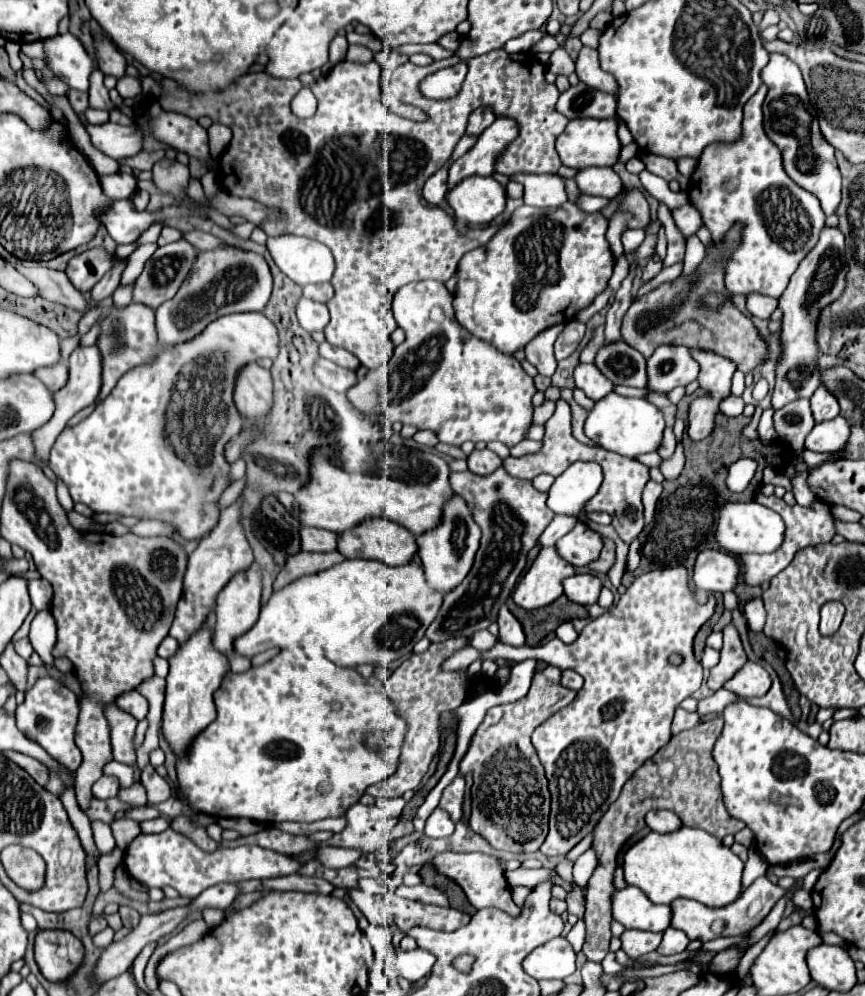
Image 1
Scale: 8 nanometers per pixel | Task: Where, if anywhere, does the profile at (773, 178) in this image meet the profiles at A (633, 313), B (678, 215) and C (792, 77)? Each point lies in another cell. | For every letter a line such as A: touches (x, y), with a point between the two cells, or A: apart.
A: touches (729, 251)
B: touches (697, 208)
C: touches (782, 158)

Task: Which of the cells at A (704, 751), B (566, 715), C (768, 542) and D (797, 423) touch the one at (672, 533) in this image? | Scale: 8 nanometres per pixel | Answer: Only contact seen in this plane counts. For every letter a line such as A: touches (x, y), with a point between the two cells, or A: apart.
A: apart
B: touches (658, 568)
C: touches (721, 509)
D: touches (787, 444)

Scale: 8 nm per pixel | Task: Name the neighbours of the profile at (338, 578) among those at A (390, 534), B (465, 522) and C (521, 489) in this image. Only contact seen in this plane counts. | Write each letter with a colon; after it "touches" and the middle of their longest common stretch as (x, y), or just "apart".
A: touches (380, 560)
B: touches (428, 584)
C: touches (435, 615)

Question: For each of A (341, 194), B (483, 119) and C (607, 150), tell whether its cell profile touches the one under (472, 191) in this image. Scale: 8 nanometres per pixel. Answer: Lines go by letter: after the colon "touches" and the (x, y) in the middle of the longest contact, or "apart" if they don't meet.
A: touches (468, 224)
B: apart
C: apart

